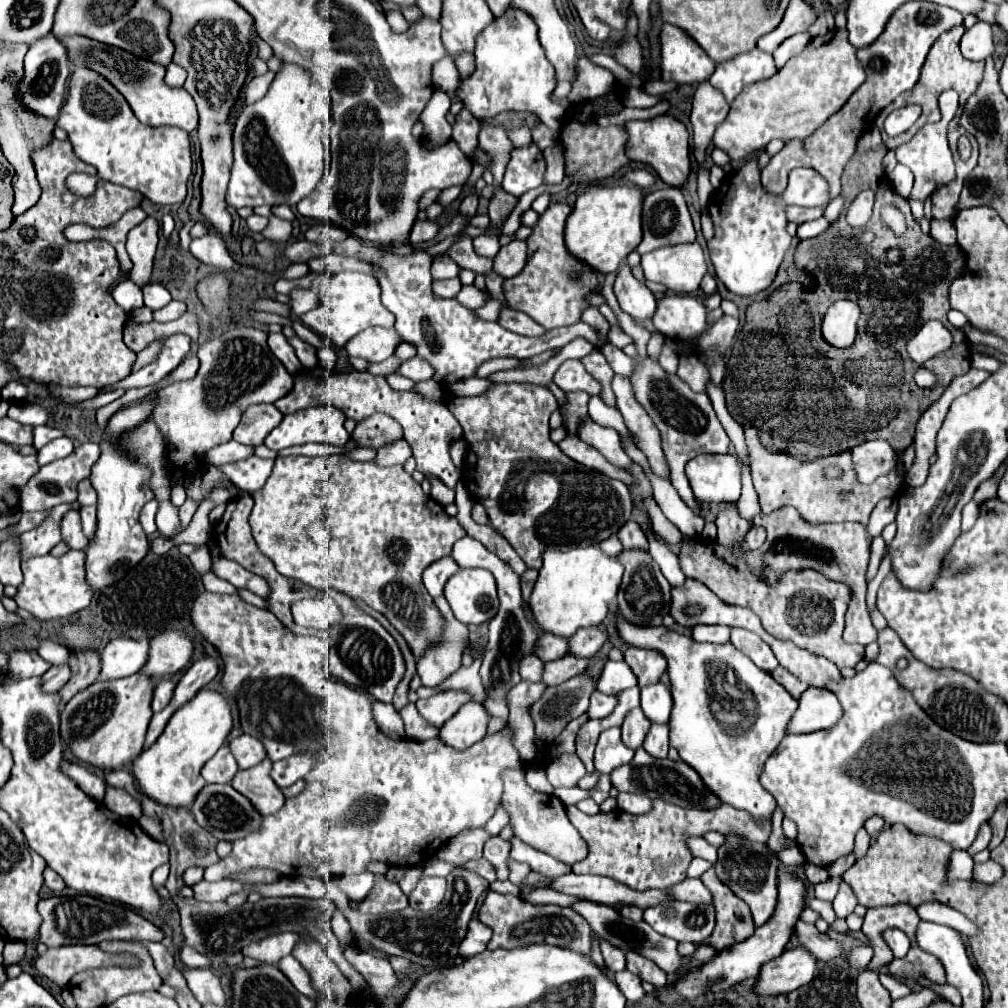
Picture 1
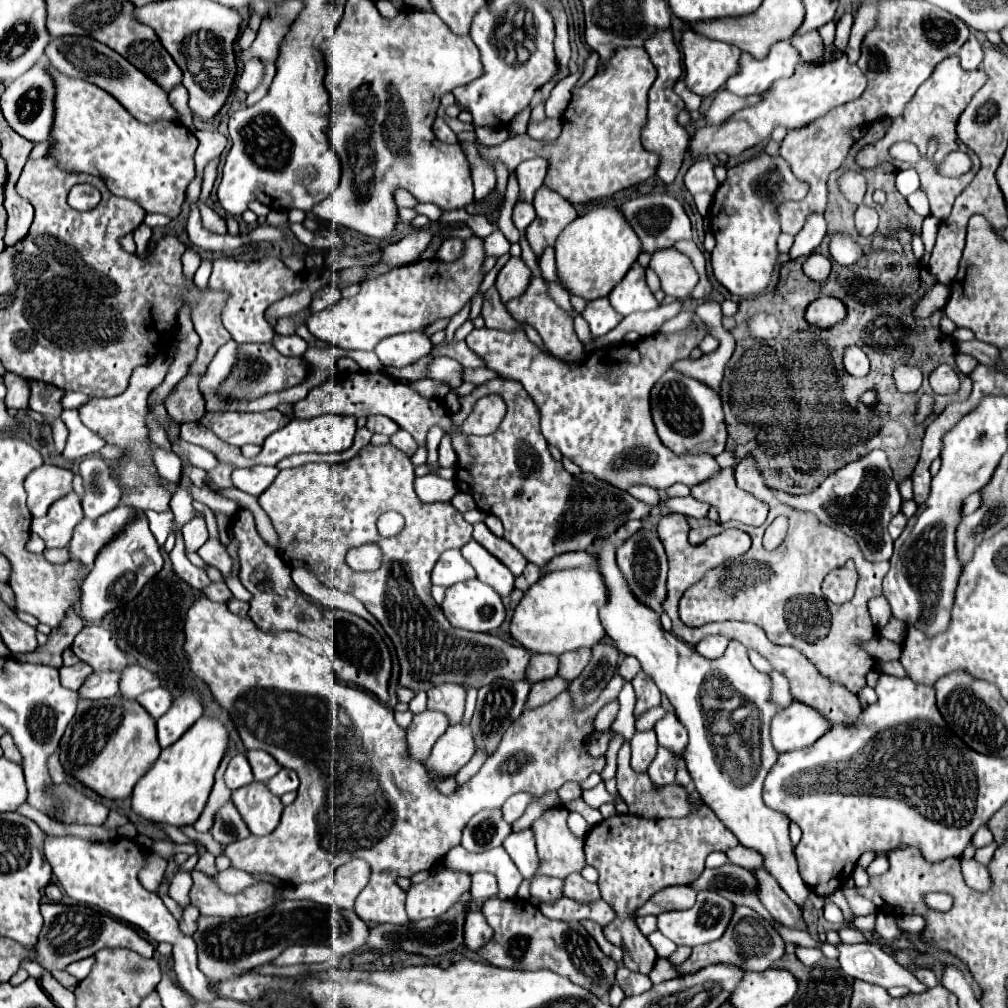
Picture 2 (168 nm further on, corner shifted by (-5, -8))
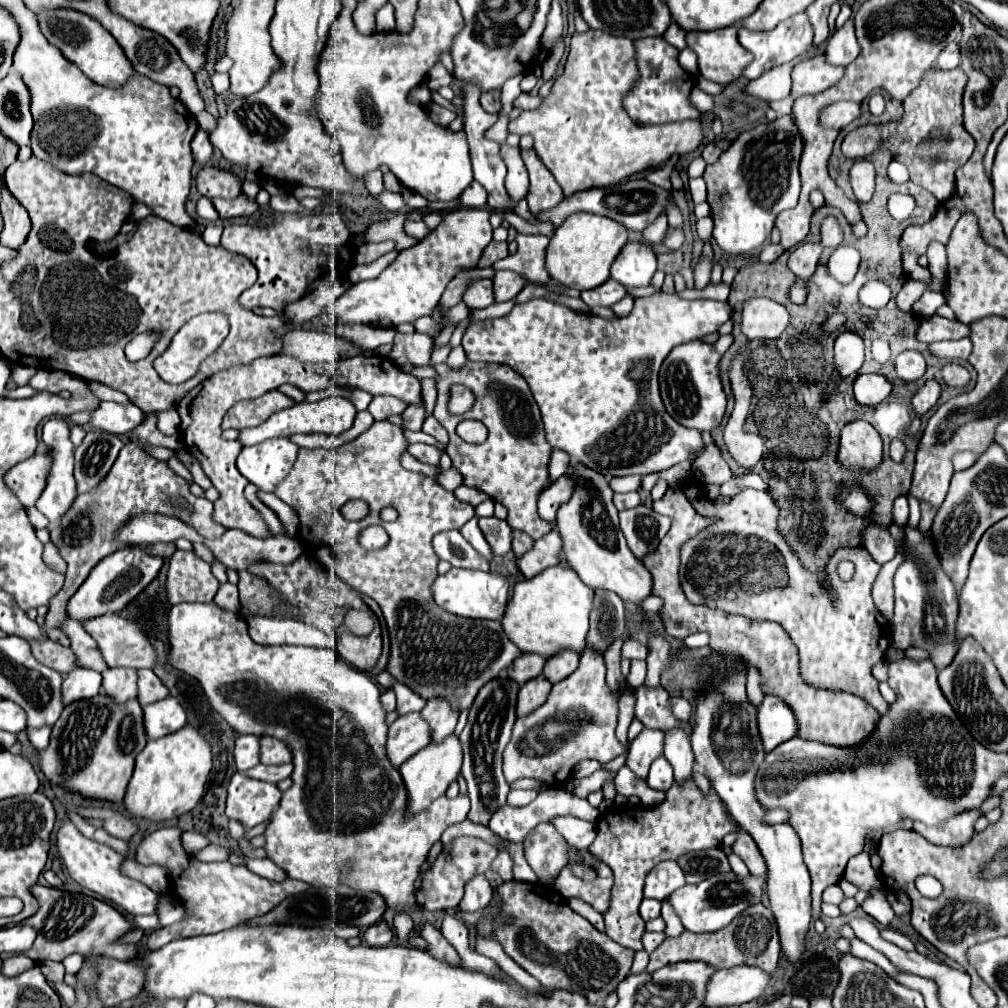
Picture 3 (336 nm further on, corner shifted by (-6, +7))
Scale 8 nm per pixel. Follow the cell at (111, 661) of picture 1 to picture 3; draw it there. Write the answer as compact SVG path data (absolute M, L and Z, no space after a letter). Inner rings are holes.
M75 668L63 680L63 696L65 704L81 698L91 698L101 690L103 676L97 670L89 668Z

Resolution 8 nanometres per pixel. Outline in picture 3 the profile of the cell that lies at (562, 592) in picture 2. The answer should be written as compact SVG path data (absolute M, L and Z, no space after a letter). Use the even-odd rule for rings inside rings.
M551 566L535 578L515 584L513 598L503 616L505 634L523 650L541 656L553 656L561 648L585 650L585 636L589 632L589 612L593 610L595 592L581 584L581 578L571 566Z

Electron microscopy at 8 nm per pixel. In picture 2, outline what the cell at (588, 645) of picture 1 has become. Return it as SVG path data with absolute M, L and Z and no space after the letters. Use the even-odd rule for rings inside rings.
M578 649L578 651L568 651L568 653L562 653L560 655L560 671L558 675L562 679L576 679L582 669L586 667L586 663L590 661L590 649Z

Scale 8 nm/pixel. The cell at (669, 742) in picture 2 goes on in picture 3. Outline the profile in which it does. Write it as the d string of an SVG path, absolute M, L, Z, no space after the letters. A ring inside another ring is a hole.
M677 726L677 728L671 728L665 732L663 754L675 770L675 780L691 778L695 760L693 760L693 752L691 752L689 732L685 728Z

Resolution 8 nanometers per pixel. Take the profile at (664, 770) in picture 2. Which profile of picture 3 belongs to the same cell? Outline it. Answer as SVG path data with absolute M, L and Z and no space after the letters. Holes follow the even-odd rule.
M659 756L653 764L651 764L651 770L649 770L649 776L647 776L647 784L655 790L663 790L667 792L667 788L675 782L673 778L673 768L671 764L667 762L665 756Z

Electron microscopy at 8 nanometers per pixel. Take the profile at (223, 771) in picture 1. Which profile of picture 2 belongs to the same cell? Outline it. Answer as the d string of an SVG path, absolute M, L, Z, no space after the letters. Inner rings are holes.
M238 753L238 755L234 755L234 757L230 759L228 769L226 769L226 773L224 773L224 781L226 781L228 789L232 789L232 791L254 781L250 763L248 763L248 759L246 759L244 753Z

